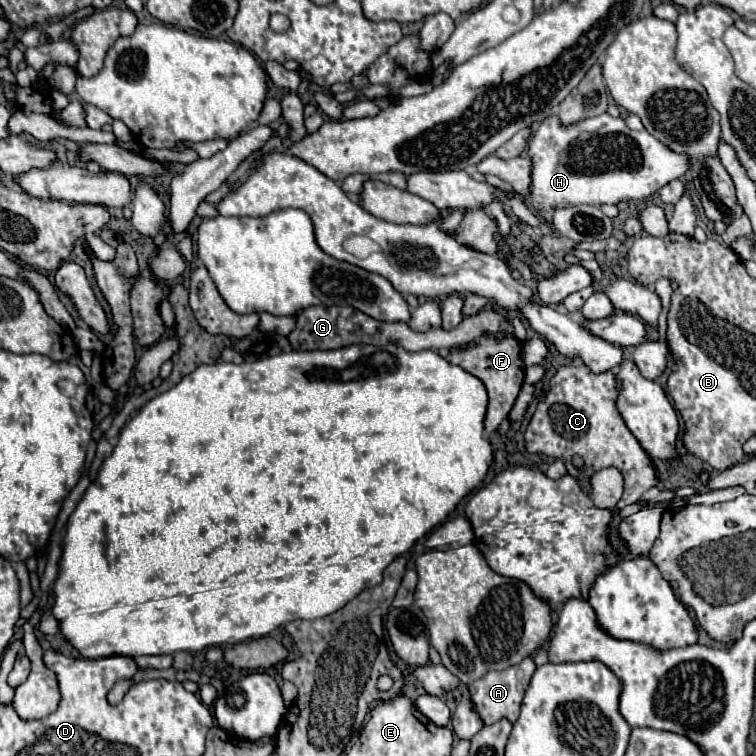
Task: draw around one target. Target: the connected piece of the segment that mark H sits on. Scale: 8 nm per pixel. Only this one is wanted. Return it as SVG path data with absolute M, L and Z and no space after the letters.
M608 113L568 129L560 127L558 117L548 117L536 129L532 145L528 143L528 153L534 165L530 205L536 211L560 205L616 205L626 199L644 199L690 169L688 155L668 149L648 131L628 129L622 117L616 119Z

